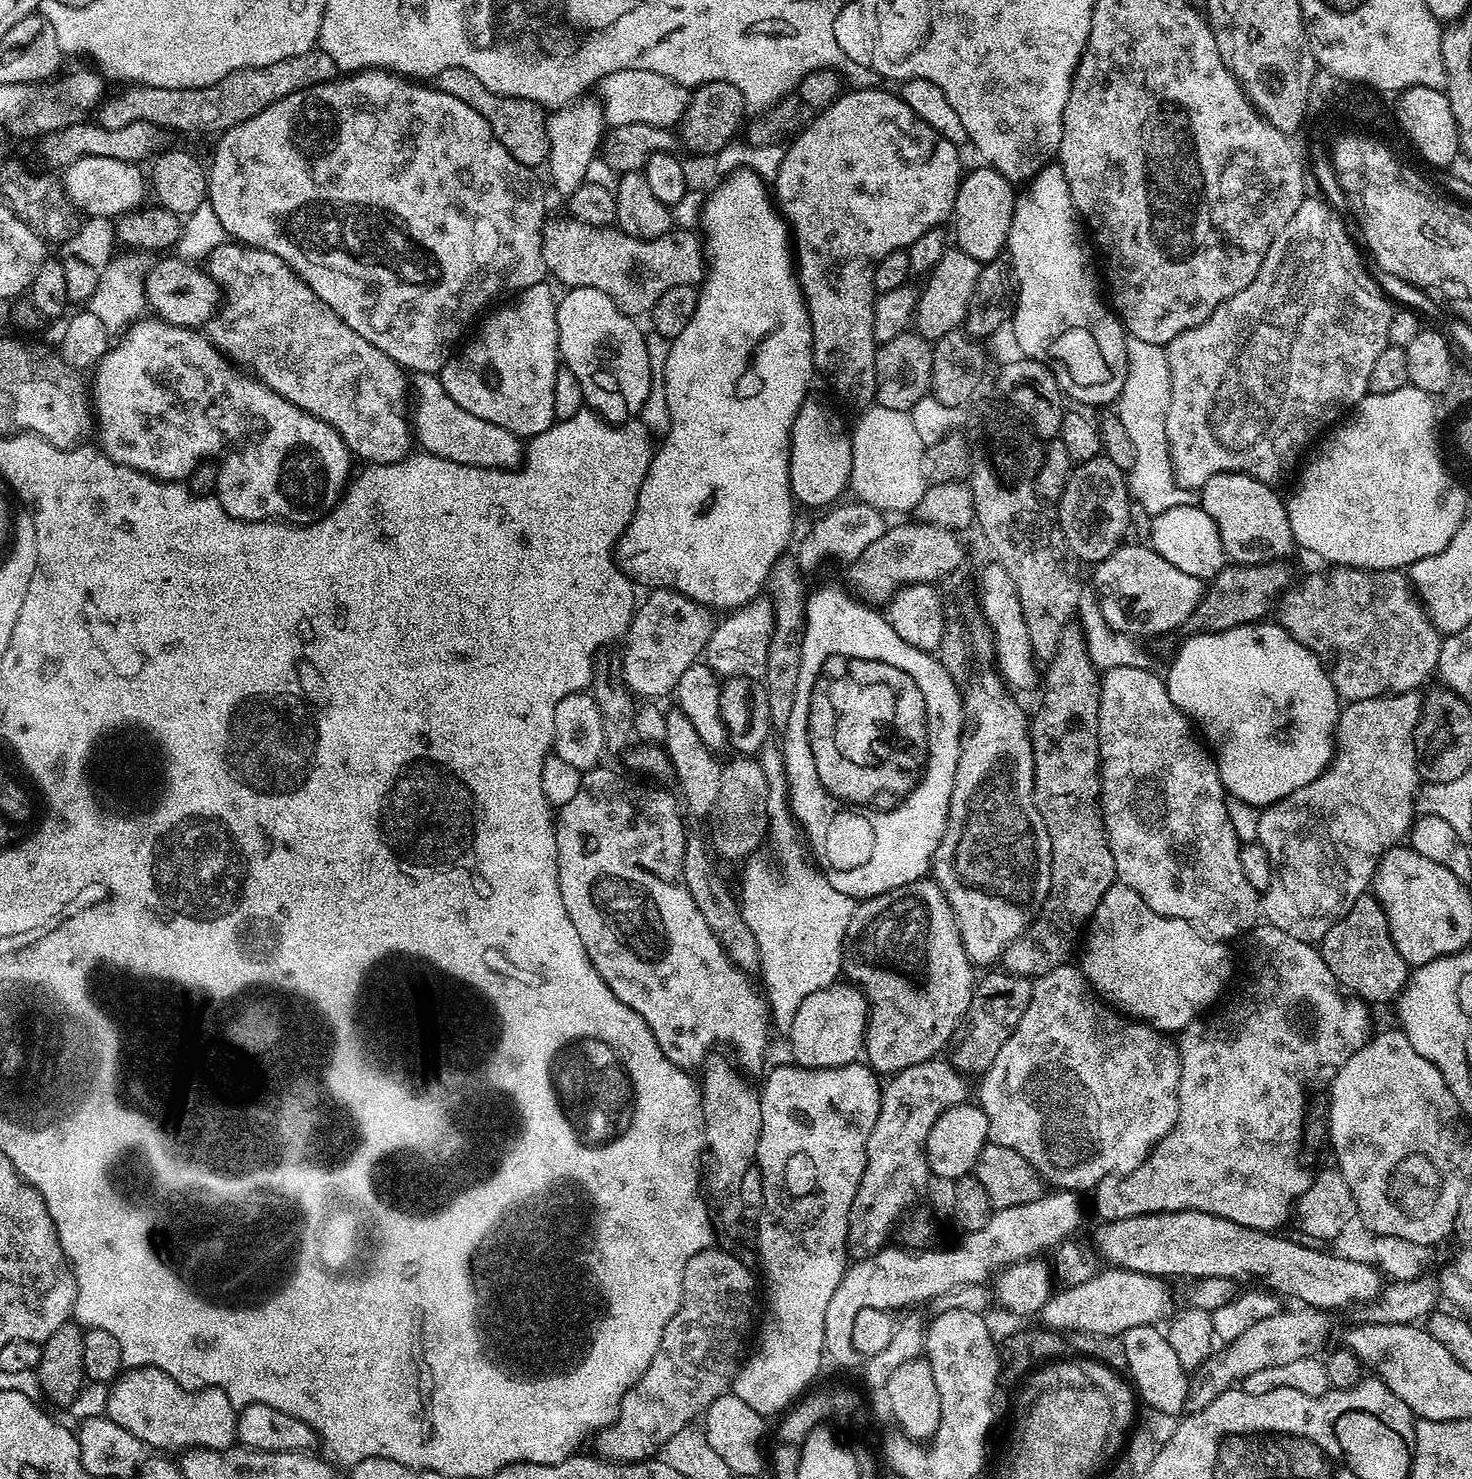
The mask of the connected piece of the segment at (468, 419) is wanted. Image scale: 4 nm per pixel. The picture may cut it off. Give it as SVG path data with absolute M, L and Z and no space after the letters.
M418 372L411 377L410 388L416 391L416 405L410 408L410 423L414 429L414 440L420 444L429 456L446 458L450 462L458 462L462 466L478 466L479 468L519 468L524 463L526 444L521 437L510 430L502 430L502 426L494 426L494 422L486 422L486 418L477 418L470 410L462 410L450 394L442 386L439 375L430 372Z

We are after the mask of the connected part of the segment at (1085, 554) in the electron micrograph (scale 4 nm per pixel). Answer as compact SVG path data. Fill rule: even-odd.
M1106 455L1077 463L1058 501L1060 529L1077 561L1095 566L1110 558L1125 543L1131 525L1131 506L1126 472Z

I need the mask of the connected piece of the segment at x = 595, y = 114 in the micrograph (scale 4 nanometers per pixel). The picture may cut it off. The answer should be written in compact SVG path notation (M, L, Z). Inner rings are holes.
M581 98L564 108L557 108L548 116L548 158L546 169L552 175L552 184L556 187L556 192L560 198L566 198L574 190L578 190L580 184L589 179L588 167L592 164L592 159L597 159L602 148L602 137L606 132L604 123L604 110L595 99Z

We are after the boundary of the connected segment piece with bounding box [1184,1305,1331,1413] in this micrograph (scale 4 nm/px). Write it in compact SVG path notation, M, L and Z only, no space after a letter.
M1308 1305L1294 1307L1296 1308L1292 1310L1281 1309L1267 1318L1262 1318L1259 1322L1254 1322L1254 1325L1250 1326L1245 1333L1240 1334L1238 1338L1227 1341L1220 1349L1213 1351L1206 1362L1196 1368L1189 1377L1187 1400L1184 1403L1185 1409L1189 1413L1204 1409L1210 1402L1214 1402L1216 1398L1227 1392L1236 1383L1243 1381L1245 1377L1254 1374L1257 1370L1269 1369L1270 1366L1276 1365L1286 1366L1287 1363L1294 1362L1295 1359L1317 1355L1330 1332L1329 1316L1331 1315L1325 1309L1312 1308Z

